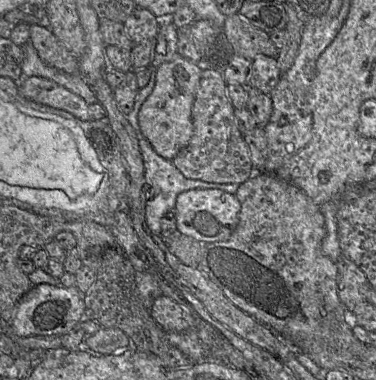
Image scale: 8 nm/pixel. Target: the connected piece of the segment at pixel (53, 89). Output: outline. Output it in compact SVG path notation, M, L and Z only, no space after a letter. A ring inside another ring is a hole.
M23 78L18 85L20 94L39 104L65 110L82 121L92 121L89 104L79 95L56 82L41 78Z

